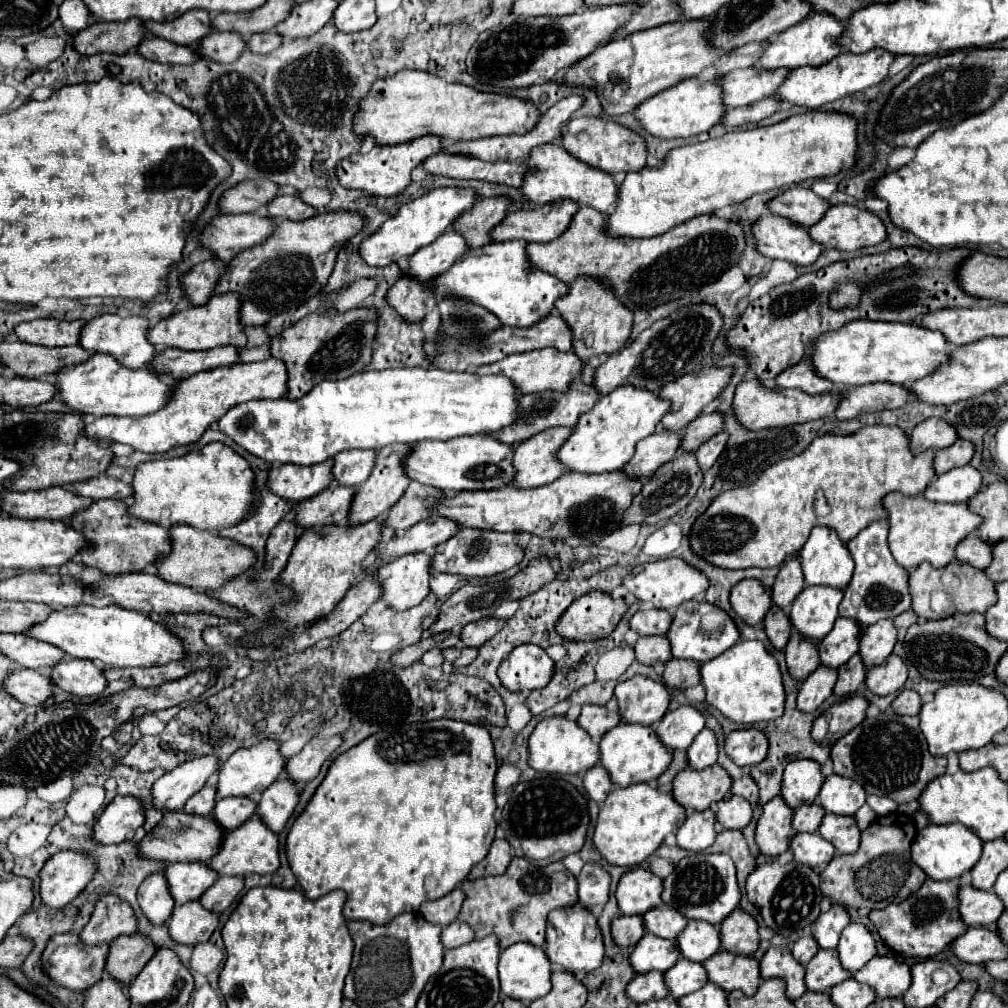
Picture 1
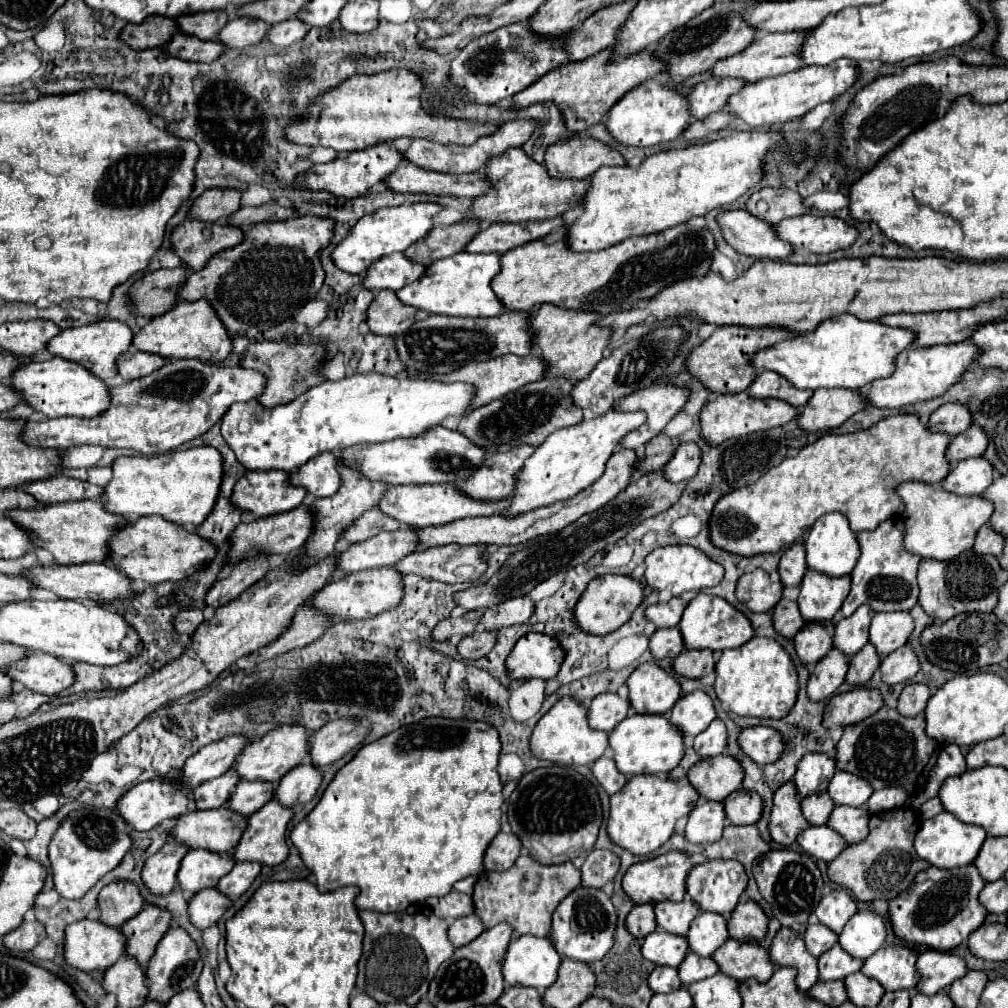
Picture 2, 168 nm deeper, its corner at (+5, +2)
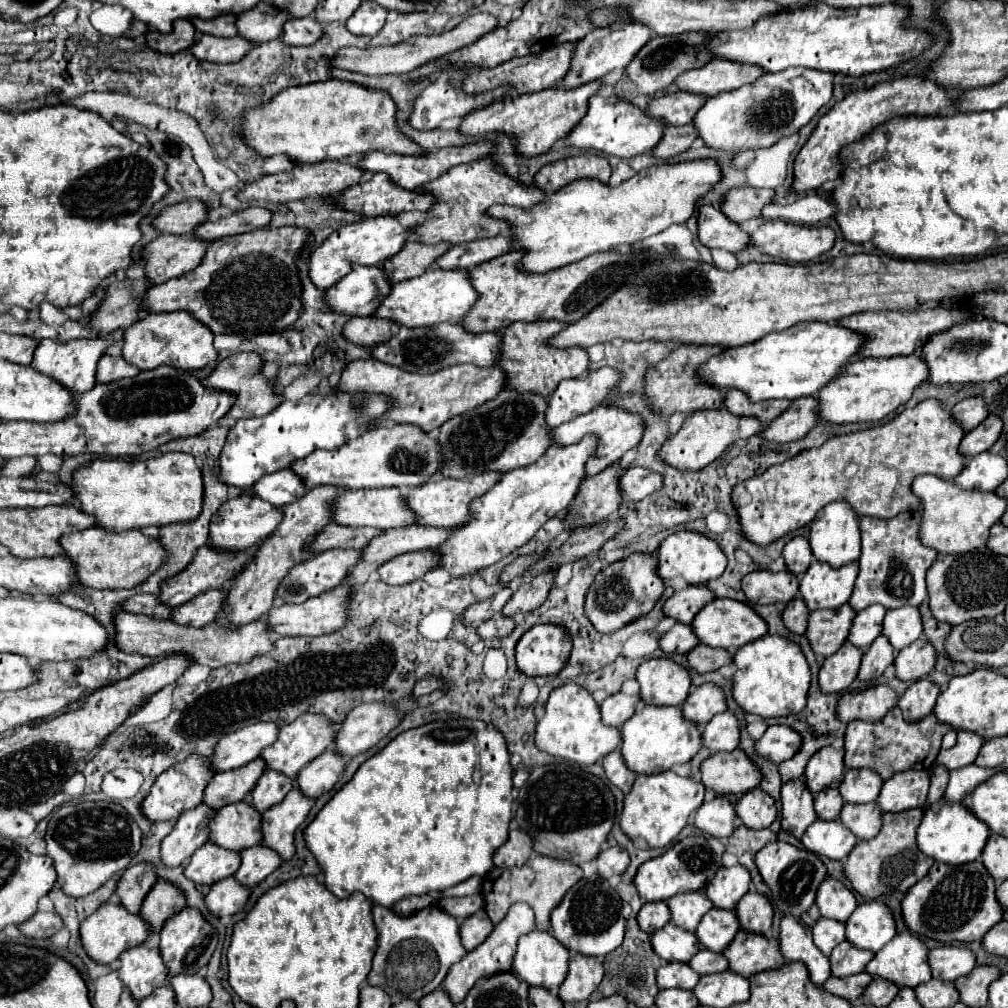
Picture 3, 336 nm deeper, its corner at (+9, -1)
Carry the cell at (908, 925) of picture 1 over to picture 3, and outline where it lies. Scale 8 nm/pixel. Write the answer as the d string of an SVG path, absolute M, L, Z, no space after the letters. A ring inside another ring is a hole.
M980 860L962 866L934 862L930 872L906 892L900 904L902 920L910 932L942 944L980 940L994 924L1002 920L1002 908L996 902L994 888L996 884L992 878L988 886L988 872Z

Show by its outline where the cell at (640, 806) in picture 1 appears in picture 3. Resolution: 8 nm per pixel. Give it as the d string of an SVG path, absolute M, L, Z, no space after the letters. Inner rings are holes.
M674 772L640 774L636 776L632 790L624 796L620 828L630 840L644 838L648 848L670 846L672 840L686 826L688 818L700 808L702 800L704 800L702 782L692 782L690 778L682 778Z

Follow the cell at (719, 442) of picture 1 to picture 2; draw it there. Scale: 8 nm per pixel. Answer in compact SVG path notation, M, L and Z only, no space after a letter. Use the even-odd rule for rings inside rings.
M682 443L676 447L672 459L662 467L662 475L670 483L682 483L694 477L700 465L700 449L694 443Z

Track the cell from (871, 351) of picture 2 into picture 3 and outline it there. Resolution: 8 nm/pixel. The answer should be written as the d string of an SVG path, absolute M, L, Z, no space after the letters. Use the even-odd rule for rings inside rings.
M806 322L792 326L782 332L774 332L764 336L762 340L746 346L728 348L720 356L712 356L702 368L700 376L714 384L716 388L740 388L752 400L768 400L768 398L786 398L796 400L802 396L788 394L804 394L814 396L818 388L824 388L858 356L862 344L866 344L866 336L844 328L838 322Z

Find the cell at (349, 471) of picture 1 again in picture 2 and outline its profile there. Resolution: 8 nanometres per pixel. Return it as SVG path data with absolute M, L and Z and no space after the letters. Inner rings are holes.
M320 453L312 457L306 465L300 465L290 473L288 483L294 487L304 487L306 493L314 497L330 497L338 491L340 485L340 461L334 453Z

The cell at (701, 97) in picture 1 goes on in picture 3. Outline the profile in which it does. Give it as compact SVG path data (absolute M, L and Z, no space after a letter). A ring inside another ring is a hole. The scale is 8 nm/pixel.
M592 96L588 104L588 112L582 118L582 122L568 134L568 146L574 148L592 148L602 154L614 154L620 158L632 158L638 154L652 152L662 138L662 132L666 130L666 124L662 120L650 120L646 112L632 102L618 100L618 96Z

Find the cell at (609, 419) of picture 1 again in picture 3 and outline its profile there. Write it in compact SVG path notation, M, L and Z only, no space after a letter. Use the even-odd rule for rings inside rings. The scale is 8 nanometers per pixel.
M584 436L578 444L570 446L552 444L534 464L506 472L500 482L490 492L486 492L486 496L478 498L470 506L474 516L460 530L456 530L450 540L446 540L446 544L440 546L440 566L452 576L474 574L478 568L498 562L514 548L528 542L548 518L558 516L570 508L582 480L586 478L586 460L594 456L596 448L596 436Z

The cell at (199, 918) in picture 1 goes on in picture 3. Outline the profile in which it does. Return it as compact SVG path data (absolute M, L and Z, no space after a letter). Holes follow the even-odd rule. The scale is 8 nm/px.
M224 878L210 886L208 894L204 896L204 904L212 916L232 916L242 912L248 894L248 888L242 888L234 878Z

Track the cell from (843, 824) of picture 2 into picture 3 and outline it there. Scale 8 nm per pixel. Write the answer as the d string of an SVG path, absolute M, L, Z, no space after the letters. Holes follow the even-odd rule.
M870 802L870 804L844 804L840 812L840 822L858 836L858 840L870 840L880 832L882 826L882 812L880 808Z

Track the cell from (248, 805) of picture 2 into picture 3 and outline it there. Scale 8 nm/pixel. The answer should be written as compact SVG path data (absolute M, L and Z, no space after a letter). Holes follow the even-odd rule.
M266 770L264 776L258 780L258 786L252 788L248 802L258 812L264 812L270 806L278 804L292 788L294 788L292 778L282 776L280 772L274 772L274 770Z

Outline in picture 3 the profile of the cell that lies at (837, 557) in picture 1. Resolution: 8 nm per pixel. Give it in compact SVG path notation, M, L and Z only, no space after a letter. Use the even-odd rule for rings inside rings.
M834 502L822 508L814 522L810 524L810 546L816 560L830 564L832 568L840 568L860 558L860 530L858 530L858 516L846 502Z

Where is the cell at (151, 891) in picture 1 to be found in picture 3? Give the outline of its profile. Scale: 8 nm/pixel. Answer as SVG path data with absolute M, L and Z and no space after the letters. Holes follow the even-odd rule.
M200 804L176 820L172 832L160 842L160 860L166 868L178 868L196 852L196 848L206 844L206 824L210 816L212 810L206 804Z

